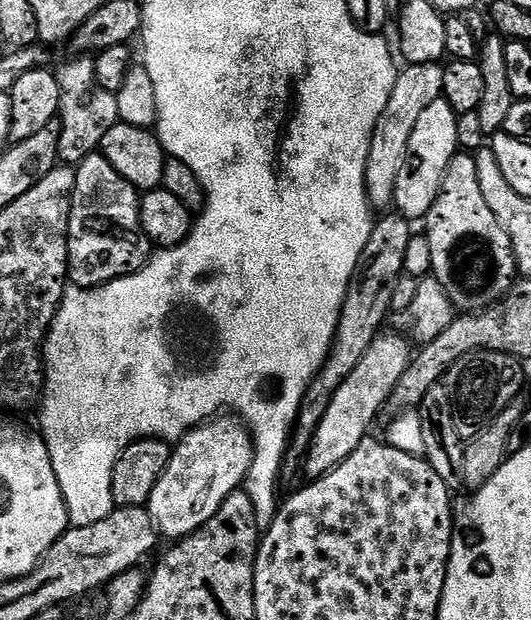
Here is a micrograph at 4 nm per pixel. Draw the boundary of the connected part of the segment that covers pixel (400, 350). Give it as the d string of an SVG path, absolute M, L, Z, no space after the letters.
M382 333L373 341L371 348L363 352L363 360L355 364L355 372L351 372L351 376L343 380L339 392L335 392L331 408L327 408L327 416L323 416L303 463L306 479L316 480L330 474L339 463L347 460L347 456L351 456L351 452L355 452L355 448L365 441L365 429L376 420L381 406L383 410L388 403L395 384L399 384L399 376L403 376L411 361L410 343L400 333L392 333Z

